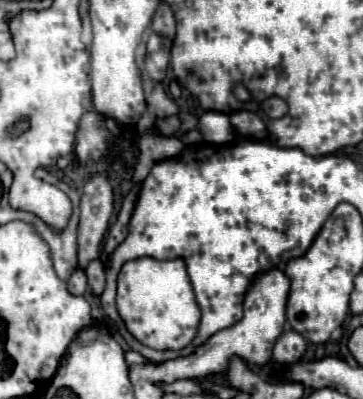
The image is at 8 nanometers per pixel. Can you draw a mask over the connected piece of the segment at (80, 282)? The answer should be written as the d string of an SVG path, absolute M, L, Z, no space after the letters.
M76 269L74 273L72 273L72 277L68 279L68 291L72 293L72 295L84 295L84 291L86 291L86 275L84 275L84 271L82 269Z

